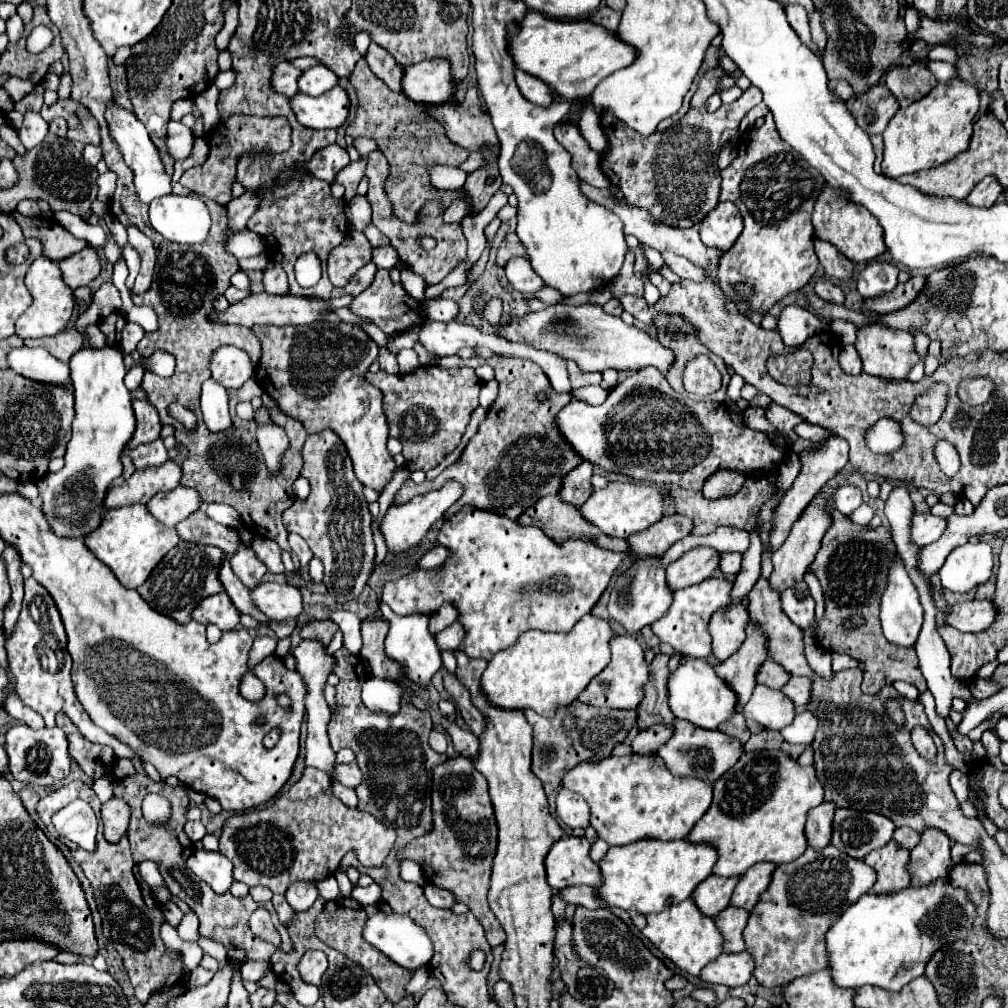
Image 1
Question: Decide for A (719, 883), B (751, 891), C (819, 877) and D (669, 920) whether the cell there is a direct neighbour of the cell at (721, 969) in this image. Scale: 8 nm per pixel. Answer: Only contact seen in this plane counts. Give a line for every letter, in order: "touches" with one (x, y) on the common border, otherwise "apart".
A: apart
B: apart
C: touches (753, 962)
D: touches (709, 962)

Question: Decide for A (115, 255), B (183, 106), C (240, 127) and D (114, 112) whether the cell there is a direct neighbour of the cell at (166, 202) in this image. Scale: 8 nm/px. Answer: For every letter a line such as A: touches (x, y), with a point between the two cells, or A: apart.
A: apart
B: apart
C: touches (197, 195)
D: touches (160, 197)

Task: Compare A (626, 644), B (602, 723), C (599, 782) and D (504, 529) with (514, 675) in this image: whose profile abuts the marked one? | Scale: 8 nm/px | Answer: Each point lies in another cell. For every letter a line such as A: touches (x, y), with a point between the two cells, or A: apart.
A: touches (602, 669)
B: touches (533, 711)
C: apart
D: touches (540, 630)

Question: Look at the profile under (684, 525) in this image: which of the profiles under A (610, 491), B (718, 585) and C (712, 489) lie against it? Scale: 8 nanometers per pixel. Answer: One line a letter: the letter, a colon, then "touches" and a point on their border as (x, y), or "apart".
A: touches (644, 529)
B: apart
C: apart

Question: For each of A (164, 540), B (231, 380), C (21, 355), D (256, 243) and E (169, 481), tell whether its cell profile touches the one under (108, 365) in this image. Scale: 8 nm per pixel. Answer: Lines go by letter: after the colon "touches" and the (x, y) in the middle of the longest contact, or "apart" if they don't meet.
A: touches (97, 526)
B: apart
C: touches (69, 373)
D: apart
E: touches (105, 496)

